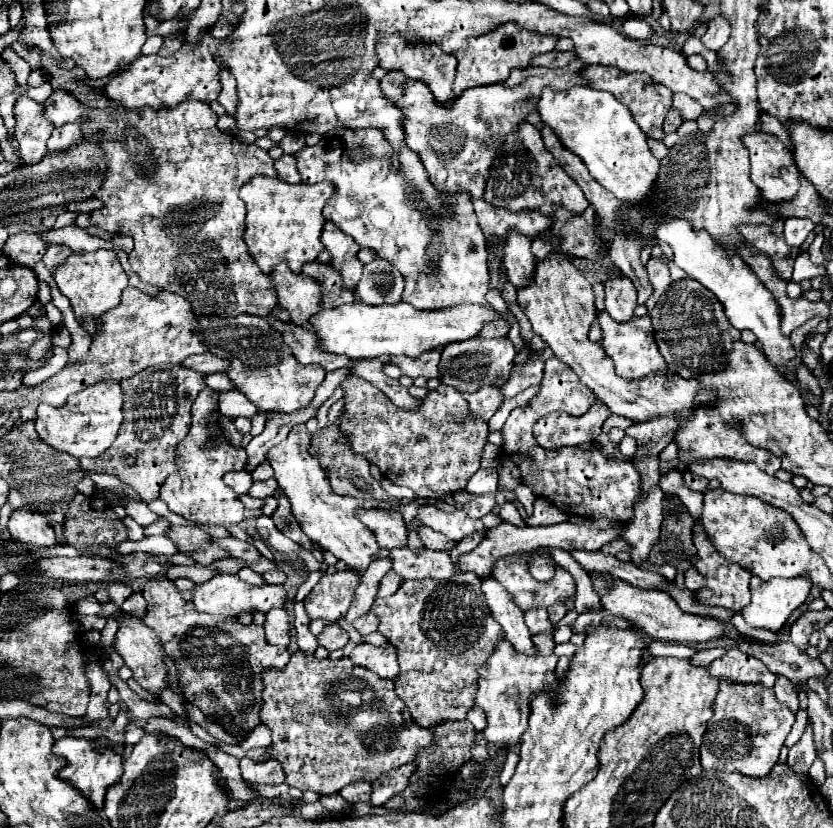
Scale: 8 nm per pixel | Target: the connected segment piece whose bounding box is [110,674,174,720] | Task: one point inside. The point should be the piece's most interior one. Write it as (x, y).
(139, 708)

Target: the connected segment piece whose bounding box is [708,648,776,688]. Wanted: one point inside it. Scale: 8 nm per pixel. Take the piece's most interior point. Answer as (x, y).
(736, 665)

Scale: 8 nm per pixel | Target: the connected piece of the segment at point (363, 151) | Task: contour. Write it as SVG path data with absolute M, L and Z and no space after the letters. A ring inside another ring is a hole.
M338 128L330 130L330 134L324 134L316 146L302 148L296 154L296 168L306 184L322 180L330 180L334 184L336 192L324 208L324 218L352 236L358 246L374 250L378 256L388 258L392 266L398 268L404 278L404 302L410 302L420 310L444 310L466 302L488 306L486 292L490 288L490 274L486 266L486 238L478 226L474 208L470 204L470 194L450 194L454 216L444 212L440 208L438 190L432 186L430 176L416 152L410 148L394 152L384 140L384 134L376 128Z

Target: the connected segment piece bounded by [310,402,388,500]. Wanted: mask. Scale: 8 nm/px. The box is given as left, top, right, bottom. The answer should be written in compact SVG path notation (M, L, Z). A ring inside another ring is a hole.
M336 402L330 406L328 412L328 426L312 436L312 444L310 444L310 456L318 458L324 466L326 478L330 480L330 486L336 494L346 494L346 496L354 496L354 498L388 498L388 494L382 490L380 482L376 482L370 474L370 462L366 458L362 458L362 454L354 454L354 450L350 448L350 442L346 440L346 436L340 430L338 424L338 414L342 410L342 404Z

